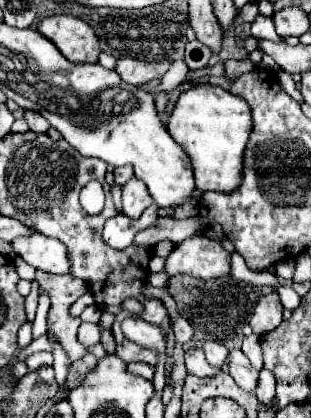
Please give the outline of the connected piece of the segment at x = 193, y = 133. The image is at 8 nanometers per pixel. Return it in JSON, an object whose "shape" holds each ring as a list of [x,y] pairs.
{"shape":[[[204,83],[184,91],[168,115],[166,129],[192,161],[196,189],[234,191],[242,179],[242,155],[250,135],[250,107],[242,97],[230,95],[222,87]]]}

